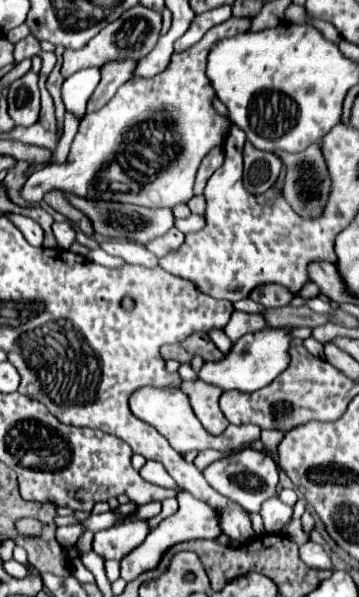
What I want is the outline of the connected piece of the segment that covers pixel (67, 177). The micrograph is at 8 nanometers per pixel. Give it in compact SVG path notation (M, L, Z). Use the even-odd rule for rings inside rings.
M229 18L227 22L213 26L195 46L191 46L185 52L173 54L171 64L167 70L163 70L155 78L135 78L125 82L117 94L103 106L101 110L87 114L77 130L77 136L71 144L71 152L67 156L67 162L61 166L45 166L43 170L35 172L27 178L27 182L21 188L21 198L29 204L41 204L43 196L47 192L59 190L69 192L79 198L91 198L91 200L113 200L113 202L127 202L137 204L145 208L175 208L177 204L187 204L193 198L193 182L197 168L201 160L207 156L207 152L213 146L223 144L229 122L227 118L219 116L211 104L215 98L215 90L205 74L207 66L207 54L211 52L211 46L219 38L231 38L235 34L241 34L249 28L251 20L245 18ZM157 116L165 120L167 130L173 138L173 156L161 164L161 168L155 172L155 178L141 186L139 192L99 192L97 180L99 172L115 160L119 154L119 146L123 144L127 132L143 122L157 122Z

